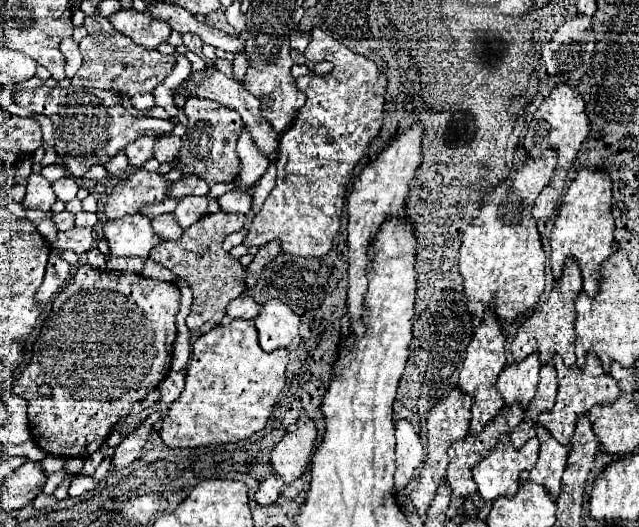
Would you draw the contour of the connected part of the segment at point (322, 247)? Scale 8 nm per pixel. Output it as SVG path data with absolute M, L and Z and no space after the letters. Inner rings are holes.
M315 29L315 33L309 35L309 45L303 55L313 63L331 61L335 65L335 69L331 75L321 77L321 79L313 79L313 75L305 75L305 77L297 79L297 87L307 95L307 101L305 101L305 107L301 107L297 111L295 123L279 139L281 157L275 163L277 165L277 185L265 199L263 209L255 215L255 219L249 227L249 235L245 237L243 245L261 247L273 239L279 239L281 249L289 255L323 257L325 253L331 251L333 237L339 231L339 219L341 219L341 211L345 205L347 189L351 187L353 169L363 159L369 143L381 131L387 79L371 59L353 53L351 49L341 45L337 39L325 35L321 29Z

